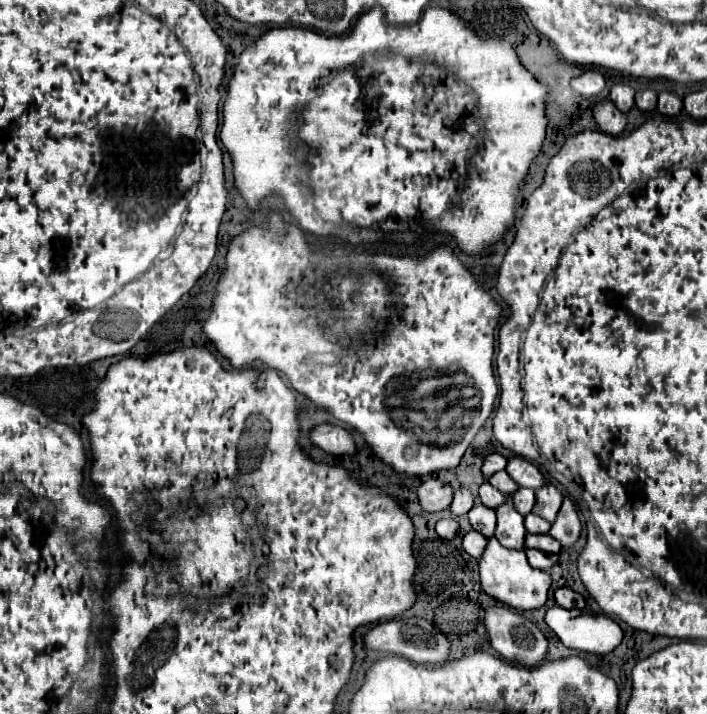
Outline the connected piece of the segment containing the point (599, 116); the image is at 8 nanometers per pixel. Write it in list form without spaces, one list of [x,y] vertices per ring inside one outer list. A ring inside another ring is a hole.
[[[606,98],[606,100],[598,100],[592,108],[594,112],[594,120],[600,126],[602,132],[608,132],[612,136],[618,136],[624,132],[626,128],[626,116]]]

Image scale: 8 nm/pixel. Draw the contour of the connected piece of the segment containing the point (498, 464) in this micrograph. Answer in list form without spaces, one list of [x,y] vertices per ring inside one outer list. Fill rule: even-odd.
[[[492,452],[492,454],[488,454],[484,458],[482,474],[484,474],[484,478],[490,478],[492,474],[496,474],[496,472],[500,472],[504,468],[506,468],[506,458],[502,454],[498,454],[498,452]]]

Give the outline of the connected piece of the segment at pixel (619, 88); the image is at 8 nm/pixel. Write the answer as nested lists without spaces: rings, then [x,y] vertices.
[[[614,84],[610,90],[610,100],[622,110],[628,112],[634,106],[634,90],[626,84]]]

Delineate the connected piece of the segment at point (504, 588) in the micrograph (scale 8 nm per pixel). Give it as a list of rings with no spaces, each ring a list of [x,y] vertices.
[[[492,536],[488,538],[488,544],[478,560],[478,566],[480,566],[482,590],[490,594],[494,600],[516,610],[534,610],[544,606],[550,588],[550,574],[532,568],[526,560],[524,550],[508,550]]]

